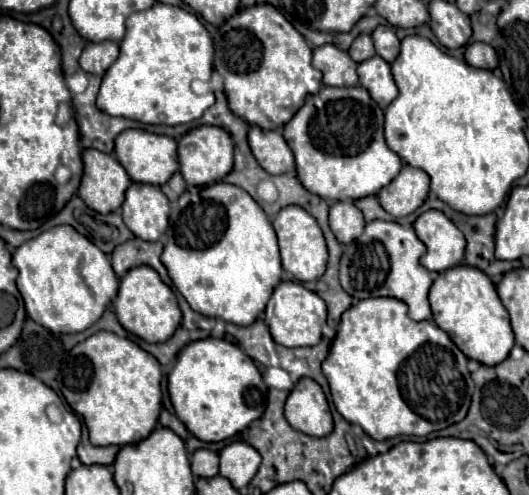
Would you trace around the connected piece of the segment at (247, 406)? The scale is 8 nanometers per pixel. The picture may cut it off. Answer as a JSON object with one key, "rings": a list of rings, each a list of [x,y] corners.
{"rings":[[[216,338],[196,340],[182,348],[168,376],[168,392],[176,416],[204,442],[220,442],[242,432],[252,420],[264,414],[268,396],[268,388],[254,360],[236,344]]]}

